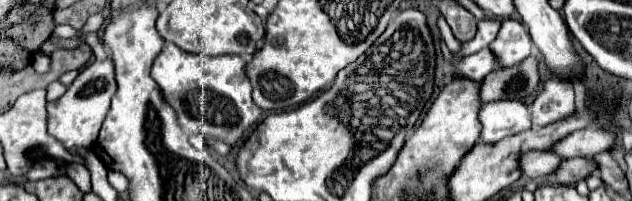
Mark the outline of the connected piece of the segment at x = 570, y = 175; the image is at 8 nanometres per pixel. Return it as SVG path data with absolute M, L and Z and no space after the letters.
M570 158L570 160L564 160L560 164L560 168L550 176L550 182L556 182L556 184L576 184L580 180L584 180L590 172L598 170L598 166L594 166L594 160L588 160L588 158Z

